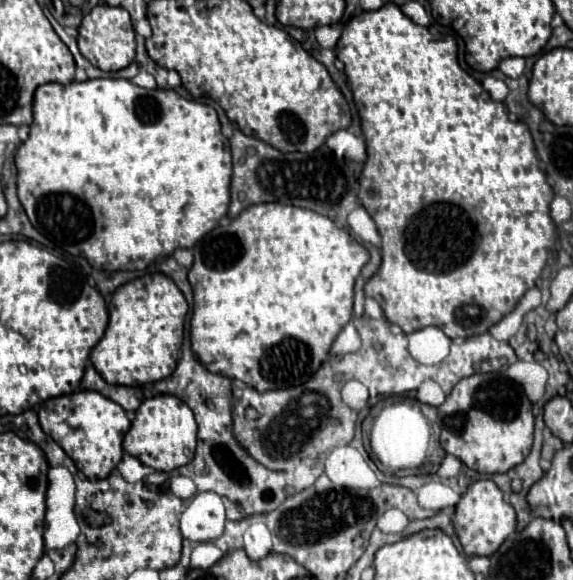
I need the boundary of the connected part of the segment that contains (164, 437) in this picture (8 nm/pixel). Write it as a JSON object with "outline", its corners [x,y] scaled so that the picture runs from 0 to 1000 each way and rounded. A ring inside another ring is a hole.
{"outline":[[[271,681],[253,688],[239,705],[239,719],[229,729],[225,747],[215,757],[215,774],[239,788],[250,802],[298,816],[326,802],[340,784],[344,767],[344,729],[337,709],[305,681]]]}

